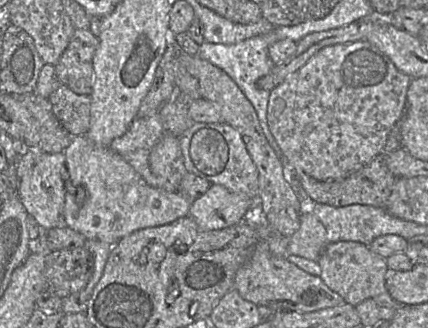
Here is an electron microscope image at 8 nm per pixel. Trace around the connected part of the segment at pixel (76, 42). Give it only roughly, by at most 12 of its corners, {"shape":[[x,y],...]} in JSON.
{"shape":[[75,29],[55,65],[61,84],[79,95],[93,89],[98,37]]}

